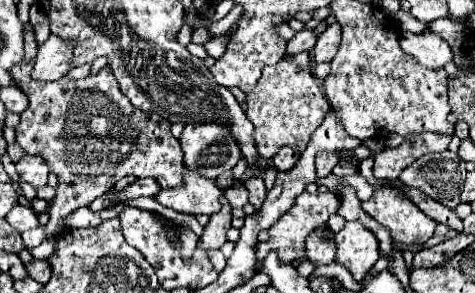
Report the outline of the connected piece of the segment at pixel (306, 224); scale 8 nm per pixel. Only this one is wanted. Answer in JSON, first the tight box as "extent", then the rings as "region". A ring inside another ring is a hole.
{"extent":[257,192,339,272],"region":[[[303,192],[295,198],[295,204],[289,212],[285,212],[271,228],[269,228],[269,240],[267,242],[259,242],[257,246],[257,272],[261,270],[261,260],[265,258],[265,254],[269,254],[269,250],[277,250],[277,256],[281,258],[281,262],[293,262],[293,258],[297,254],[305,252],[305,238],[309,232],[313,232],[313,228],[319,228],[321,224],[325,224],[329,220],[331,214],[337,212],[339,206],[339,198],[333,192],[325,192],[325,194],[309,194]]]}

